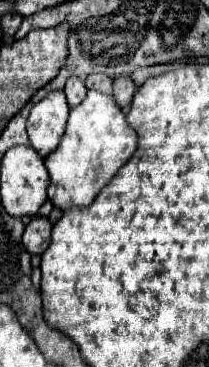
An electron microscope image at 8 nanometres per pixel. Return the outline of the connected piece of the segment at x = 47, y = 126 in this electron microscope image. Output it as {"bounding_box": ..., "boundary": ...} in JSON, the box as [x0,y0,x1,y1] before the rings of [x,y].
{"bounding_box":[27,91,69,157],"boundary":[[[53,91],[43,101],[39,101],[27,119],[27,133],[31,139],[31,147],[39,157],[47,157],[61,141],[65,123],[69,115],[69,105],[65,101],[65,93]]]}

